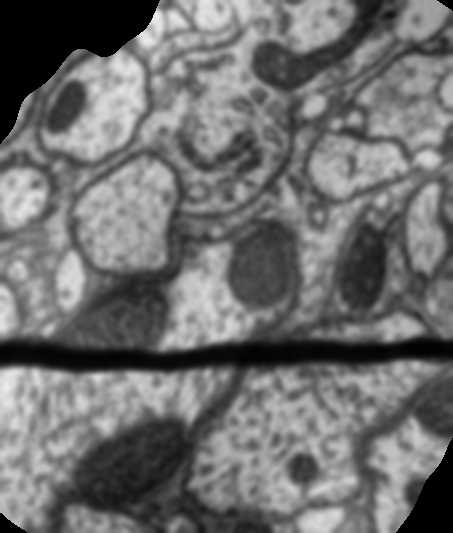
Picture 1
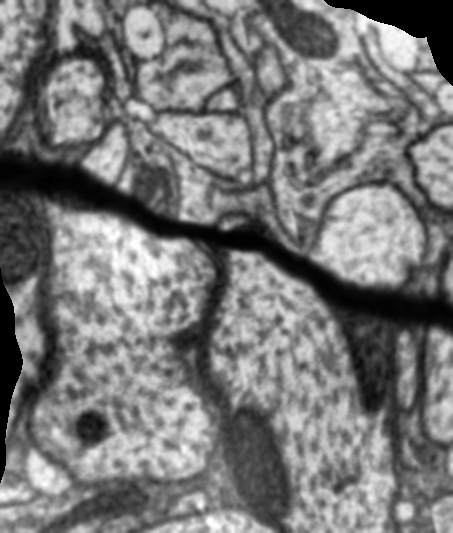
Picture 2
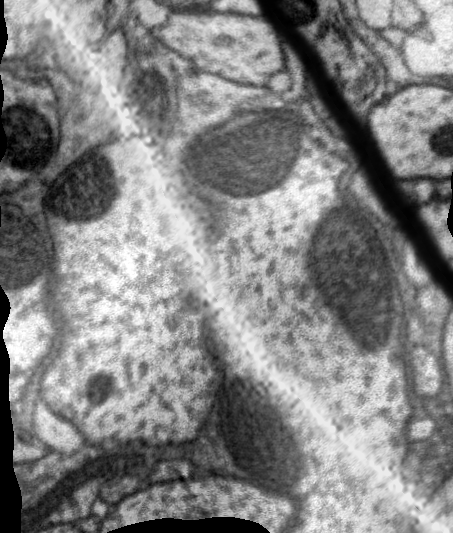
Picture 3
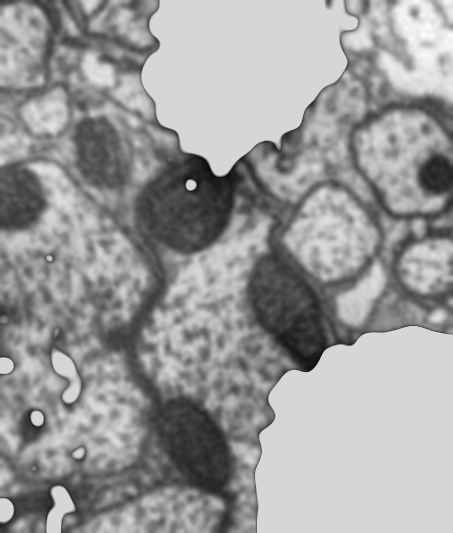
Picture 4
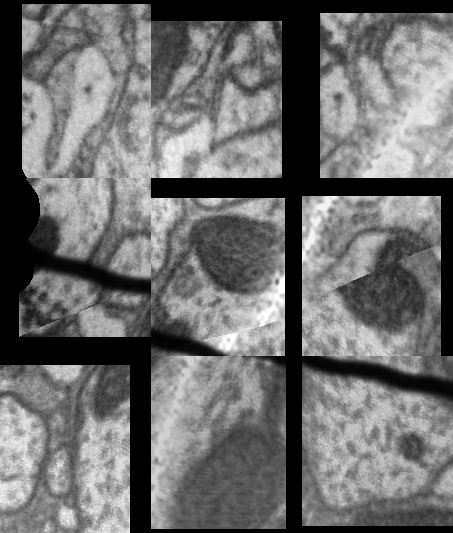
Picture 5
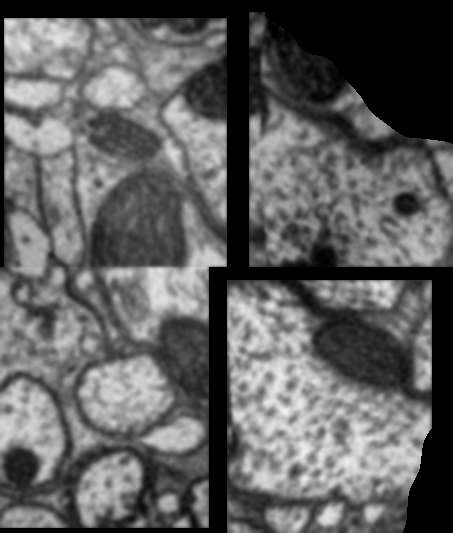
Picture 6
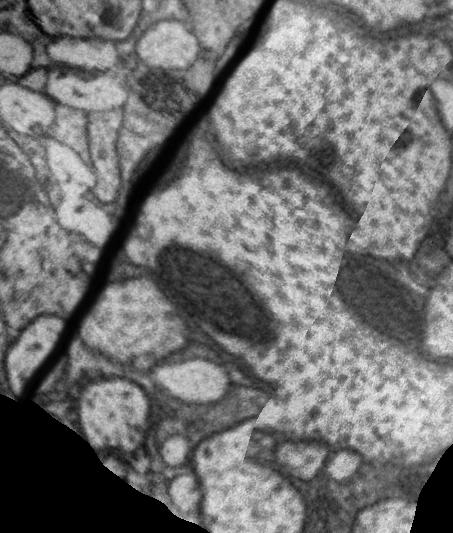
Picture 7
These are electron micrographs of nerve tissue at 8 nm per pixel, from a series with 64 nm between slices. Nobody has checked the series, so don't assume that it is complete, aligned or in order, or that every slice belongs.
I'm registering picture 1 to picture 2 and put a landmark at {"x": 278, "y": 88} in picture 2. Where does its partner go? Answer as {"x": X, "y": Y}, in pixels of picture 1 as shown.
{"x": 285, "y": 123}

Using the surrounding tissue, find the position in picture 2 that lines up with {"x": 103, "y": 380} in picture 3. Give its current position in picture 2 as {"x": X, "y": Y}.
{"x": 95, "y": 421}

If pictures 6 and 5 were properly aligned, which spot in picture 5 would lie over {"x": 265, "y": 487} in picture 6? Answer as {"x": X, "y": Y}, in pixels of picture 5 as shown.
{"x": 82, "y": 442}

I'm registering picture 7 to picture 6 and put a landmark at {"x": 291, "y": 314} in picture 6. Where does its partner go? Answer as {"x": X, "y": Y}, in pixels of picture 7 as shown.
{"x": 326, "y": 213}

